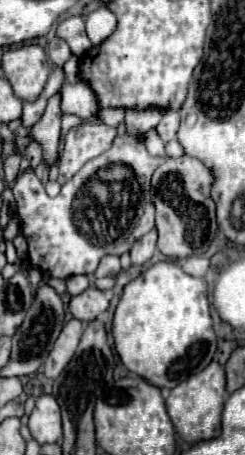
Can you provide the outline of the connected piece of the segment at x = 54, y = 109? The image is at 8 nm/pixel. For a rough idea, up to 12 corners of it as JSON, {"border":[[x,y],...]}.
{"border":[[60,93],[48,99],[42,119],[30,129],[44,149],[44,161],[58,159]]}

